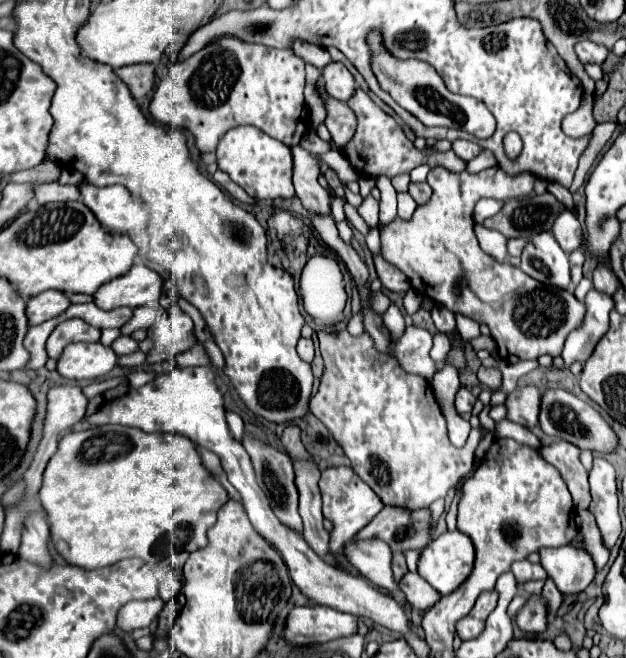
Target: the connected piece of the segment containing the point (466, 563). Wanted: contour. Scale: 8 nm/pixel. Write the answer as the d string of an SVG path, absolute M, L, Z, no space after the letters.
M446 532L434 538L418 560L418 574L442 596L452 594L472 574L474 546L464 532Z

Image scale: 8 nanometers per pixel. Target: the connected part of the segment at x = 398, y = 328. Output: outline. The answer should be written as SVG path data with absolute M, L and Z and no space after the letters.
M390 304L390 308L386 310L386 314L382 318L384 318L388 330L392 332L392 336L400 336L404 332L404 318L402 318L402 312L398 306Z

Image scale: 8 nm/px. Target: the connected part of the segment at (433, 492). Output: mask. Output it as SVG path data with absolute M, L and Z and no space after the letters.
M318 330L320 352L324 358L324 376L318 392L310 398L310 412L332 432L352 462L352 470L376 492L386 506L406 508L410 512L428 508L434 500L444 498L456 482L470 472L476 448L454 448L448 440L446 420L436 404L434 392L420 376L408 376L396 360L374 350L372 340L342 332Z

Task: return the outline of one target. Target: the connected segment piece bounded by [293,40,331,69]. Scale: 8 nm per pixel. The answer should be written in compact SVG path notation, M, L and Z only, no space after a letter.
M301 40L294 42L293 50L305 63L310 63L319 69L323 69L331 62L330 54L326 48L316 47Z

